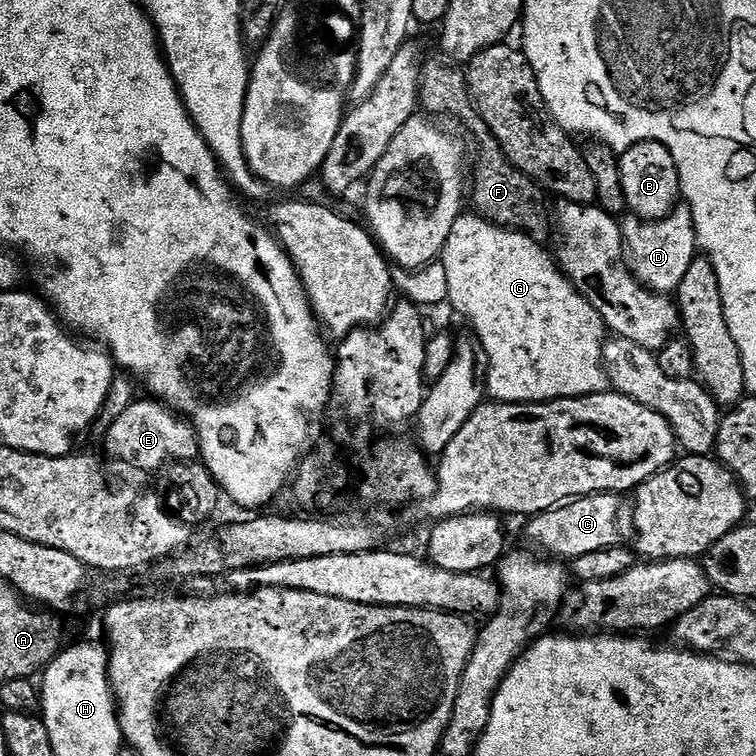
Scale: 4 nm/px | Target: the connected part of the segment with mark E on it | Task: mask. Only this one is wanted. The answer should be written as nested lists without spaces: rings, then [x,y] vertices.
[[[155,398],[147,399],[137,399],[110,426],[106,435],[109,454],[133,464],[136,468],[141,468],[144,472],[156,472],[171,460],[199,461],[200,440],[196,437],[196,431],[193,430],[191,423],[173,412],[167,404],[161,404]]]

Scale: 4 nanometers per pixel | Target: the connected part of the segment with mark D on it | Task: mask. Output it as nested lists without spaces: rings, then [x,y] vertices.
[[[678,203],[673,211],[661,220],[635,223],[625,223],[622,228],[632,275],[653,292],[675,293],[686,275],[686,270],[690,270],[690,262],[698,258],[696,227],[687,204]]]

